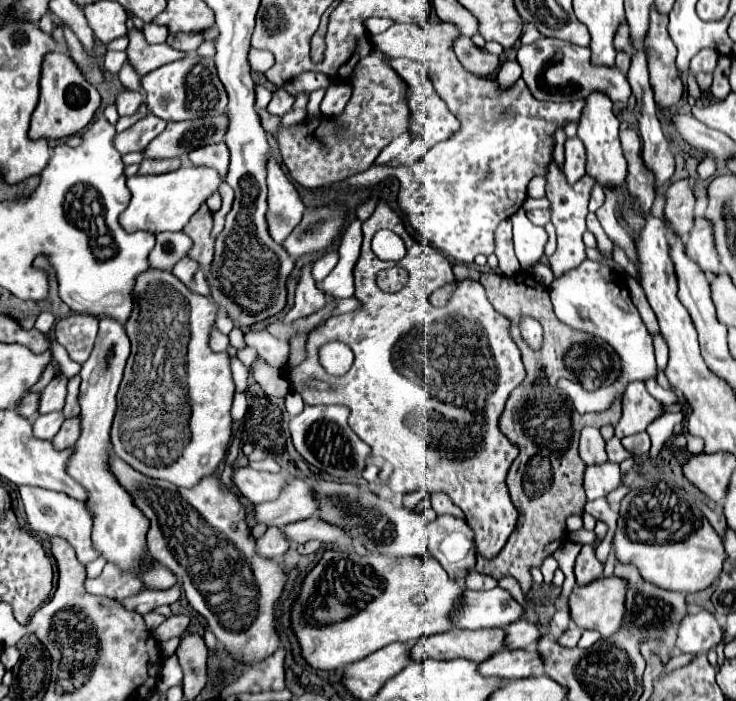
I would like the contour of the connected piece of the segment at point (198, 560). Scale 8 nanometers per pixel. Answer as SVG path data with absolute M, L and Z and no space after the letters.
M113 453L109 469L149 519L149 555L181 579L189 605L207 619L217 641L243 663L261 661L277 651L275 607L285 589L287 571L283 563L261 557L255 551L257 539L251 533L253 521L249 519L241 495L227 487L217 475L207 475L193 489L149 479L133 471L133 467Z

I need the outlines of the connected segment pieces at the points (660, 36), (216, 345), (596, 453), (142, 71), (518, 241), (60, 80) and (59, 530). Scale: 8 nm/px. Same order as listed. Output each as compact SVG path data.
M653 7L649 17L649 83L653 83L653 93L659 109L669 109L677 105L685 93L683 77L677 73L675 57L677 49L667 33L669 17L661 15L657 7Z
M213 327L213 331L211 331L211 335L209 335L211 339L211 347L213 347L213 351L225 351L227 347L229 347L229 337L227 335L223 335L217 327Z
M585 427L579 439L579 456L587 465L603 463L605 455L605 441L597 427Z
M129 31L129 47L127 47L127 55L129 55L129 63L135 67L135 71L143 77L171 61L177 61L181 57L185 57L183 51L171 49L169 45L149 45L145 41L145 37L139 31Z
M519 211L511 219L513 223L513 241L517 259L521 263L521 269L535 267L545 251L547 245L547 233L541 227L535 227L527 217L525 211Z
M49 53L43 61L41 97L39 97L39 105L33 113L33 119L31 119L29 137L31 139L49 139L49 141L71 137L93 121L99 105L101 105L99 91L91 83L87 83L87 79L81 75L81 71L73 63L73 59L69 55Z
M21 485L19 493L21 493L21 501L25 505L27 523L35 533L57 535L57 537L67 539L71 543L71 547L75 549L77 559L81 563L89 563L89 561L99 557L97 551L93 551L93 541L91 541L93 515L89 515L89 511L85 511L85 503L83 501L75 501L75 499L63 495L63 493L57 493L57 491L39 489L39 487L27 487L27 485Z

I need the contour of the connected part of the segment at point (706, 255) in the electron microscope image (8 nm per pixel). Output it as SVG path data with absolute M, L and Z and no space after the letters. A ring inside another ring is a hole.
M705 217L695 219L695 225L689 233L689 239L685 241L685 249L687 249L687 255L693 261L697 261L705 273L719 271L719 253L715 249L713 229Z

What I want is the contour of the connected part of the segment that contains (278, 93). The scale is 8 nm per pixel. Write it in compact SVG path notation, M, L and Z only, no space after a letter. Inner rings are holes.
M279 87L279 89L275 89L275 93L267 105L267 113L283 117L285 113L289 113L293 109L293 103L295 103L295 99L285 89Z

